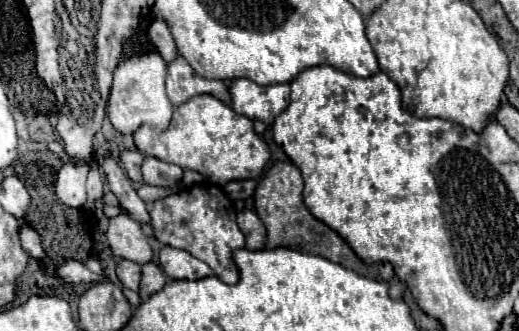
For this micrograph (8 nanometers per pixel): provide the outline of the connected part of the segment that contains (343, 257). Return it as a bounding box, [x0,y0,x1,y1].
[255,161,393,281]

